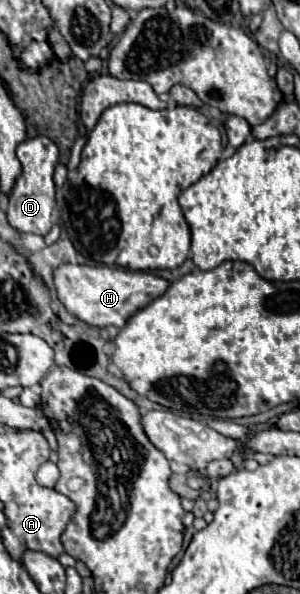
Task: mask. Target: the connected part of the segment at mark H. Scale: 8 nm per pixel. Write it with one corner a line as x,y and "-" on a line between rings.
61,265
55,271
55,287
59,301
67,307
67,311
87,325
93,327
109,327
115,325
123,329
123,323
135,315
135,311
143,309
151,299
157,299
167,291
169,281
148,271
133,271
123,267
109,265

